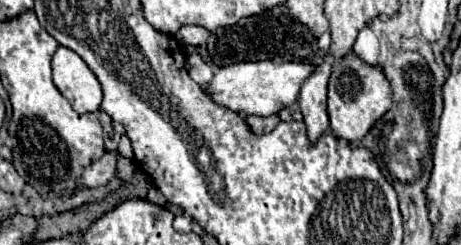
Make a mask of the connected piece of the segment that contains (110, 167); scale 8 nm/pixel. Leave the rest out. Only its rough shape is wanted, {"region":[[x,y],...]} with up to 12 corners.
{"region":[[105,152],[85,168],[79,190],[105,186],[117,176],[117,154]]}

